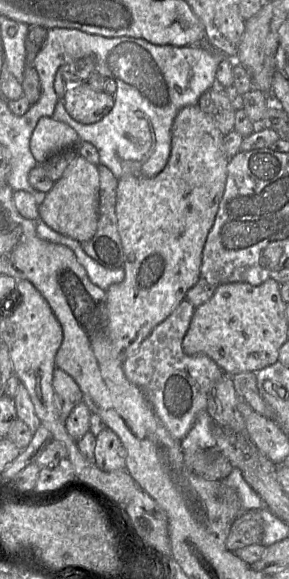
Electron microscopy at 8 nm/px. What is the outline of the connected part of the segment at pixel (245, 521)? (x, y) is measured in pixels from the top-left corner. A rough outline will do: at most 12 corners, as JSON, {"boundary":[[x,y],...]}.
{"boundary":[[259,510],[244,511],[233,523],[226,547],[235,552],[260,544]]}

